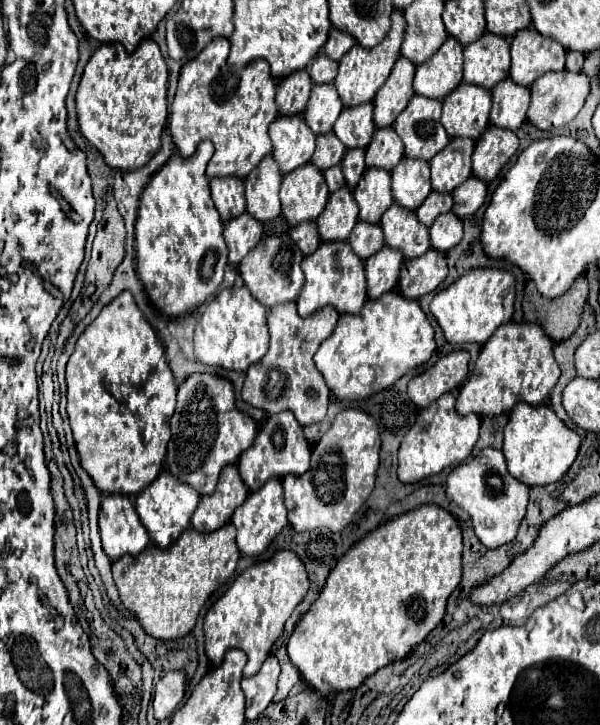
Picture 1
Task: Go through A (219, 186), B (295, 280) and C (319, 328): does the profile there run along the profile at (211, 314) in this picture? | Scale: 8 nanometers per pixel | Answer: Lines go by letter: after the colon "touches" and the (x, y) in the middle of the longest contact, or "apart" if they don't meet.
A: apart
B: touches (253, 295)
C: touches (268, 344)

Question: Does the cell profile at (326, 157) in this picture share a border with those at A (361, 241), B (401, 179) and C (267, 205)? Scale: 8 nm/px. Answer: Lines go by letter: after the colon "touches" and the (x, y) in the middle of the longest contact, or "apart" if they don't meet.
A: apart
B: apart
C: apart

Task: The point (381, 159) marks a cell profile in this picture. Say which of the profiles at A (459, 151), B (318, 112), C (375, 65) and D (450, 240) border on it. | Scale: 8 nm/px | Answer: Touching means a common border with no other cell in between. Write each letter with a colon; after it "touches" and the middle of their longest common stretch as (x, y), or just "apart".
A: apart
B: apart
C: apart
D: apart

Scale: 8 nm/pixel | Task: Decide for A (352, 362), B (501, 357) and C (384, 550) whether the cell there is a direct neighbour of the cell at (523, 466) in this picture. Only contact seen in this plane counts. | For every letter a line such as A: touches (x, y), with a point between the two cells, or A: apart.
A: apart
B: touches (528, 403)
C: apart

